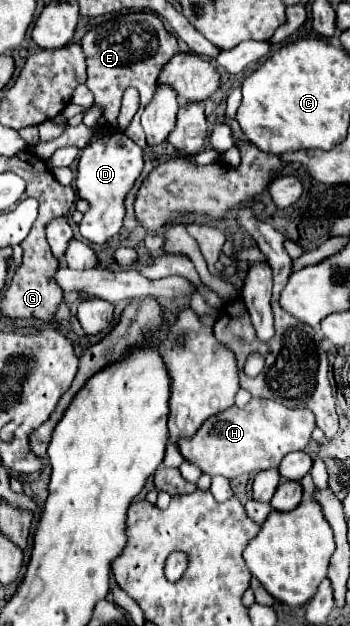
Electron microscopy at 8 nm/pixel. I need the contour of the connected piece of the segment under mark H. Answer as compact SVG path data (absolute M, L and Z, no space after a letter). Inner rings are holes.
M252 399L246 407L228 407L214 417L210 417L192 439L182 439L178 449L182 457L202 469L202 473L214 477L222 475L226 479L240 477L244 473L258 473L264 469L274 469L280 465L284 455L292 451L302 451L310 443L310 435L314 431L314 413L308 407L290 407L271 399Z

